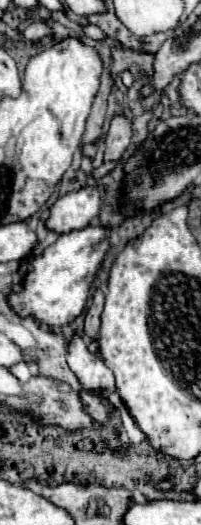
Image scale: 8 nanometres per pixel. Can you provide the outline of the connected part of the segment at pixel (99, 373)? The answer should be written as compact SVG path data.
M72 335L68 341L68 365L78 375L84 391L102 389L102 397L106 399L106 393L114 393L114 375L104 365L98 353L90 353L86 339L82 335Z

